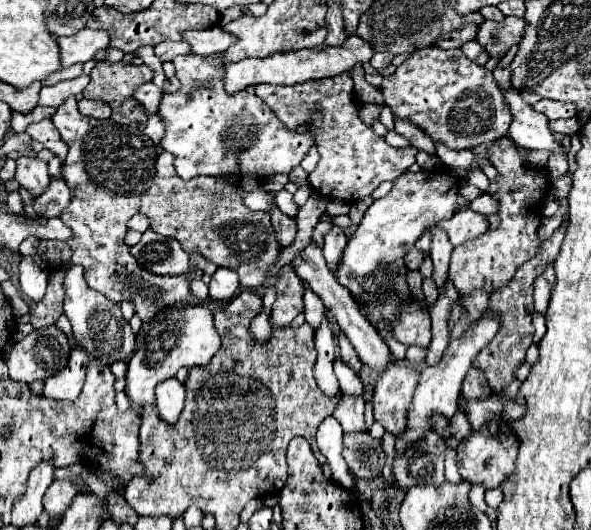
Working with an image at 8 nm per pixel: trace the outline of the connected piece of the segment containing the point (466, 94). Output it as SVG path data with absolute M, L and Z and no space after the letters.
M426 47L414 51L392 75L384 77L382 93L386 105L390 105L398 117L410 119L432 139L442 139L446 147L472 149L500 139L510 127L510 123L506 123L506 101L492 71L466 59L460 49Z

